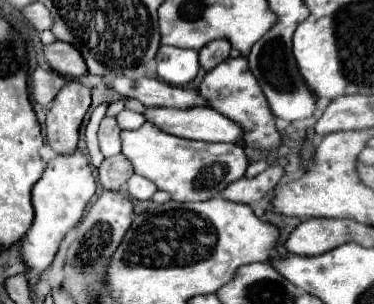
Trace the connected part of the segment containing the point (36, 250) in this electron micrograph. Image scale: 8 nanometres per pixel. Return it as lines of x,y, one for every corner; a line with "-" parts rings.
74,150
74,154
60,154
46,164
42,178
32,188
32,206
36,218
30,230
26,232
22,248
22,260
30,268
30,276
34,282
52,264
62,238
66,236
68,230
72,230
80,222
84,208
94,196
94,192
96,192
96,182
84,152

